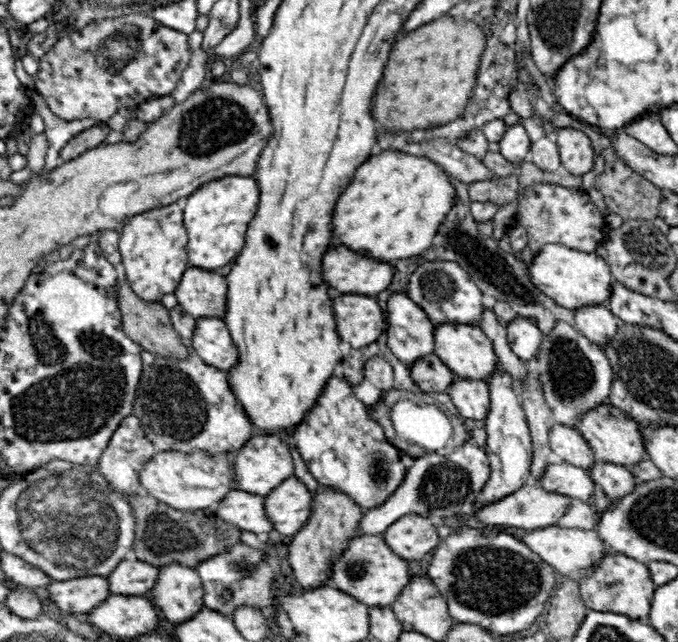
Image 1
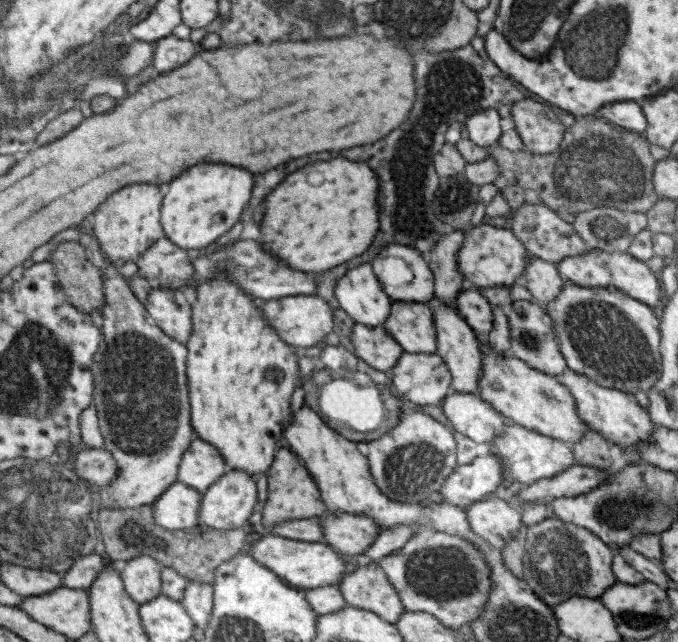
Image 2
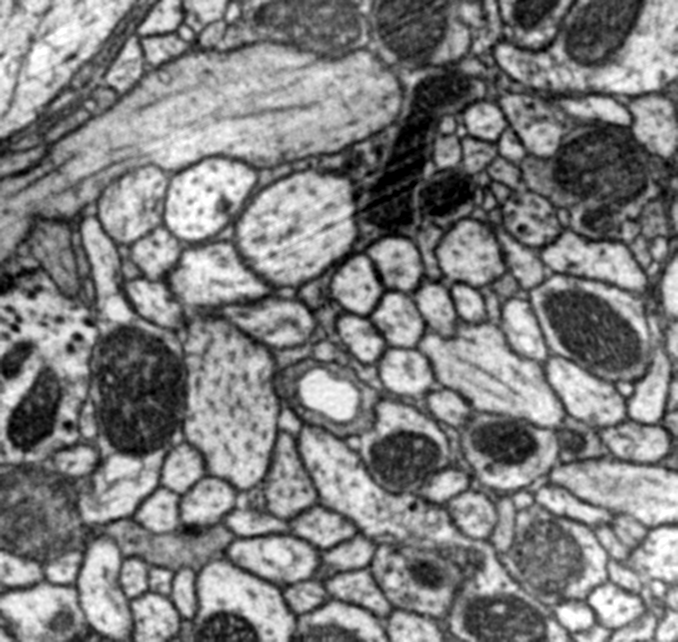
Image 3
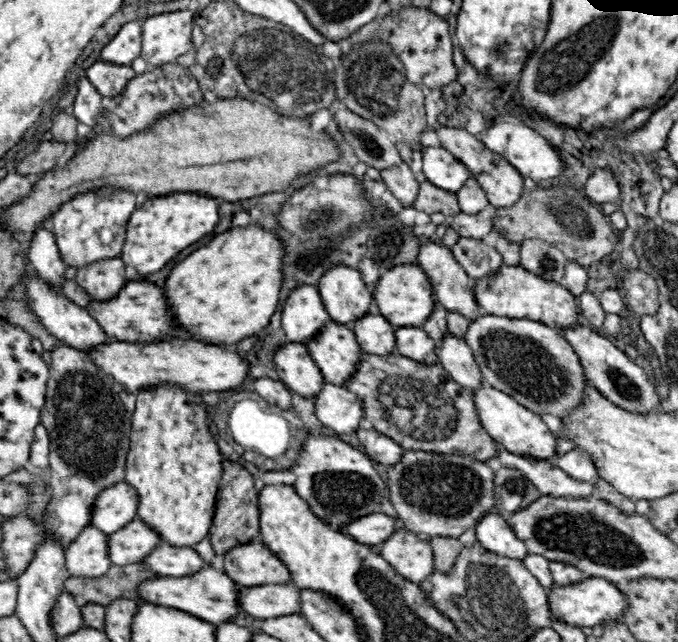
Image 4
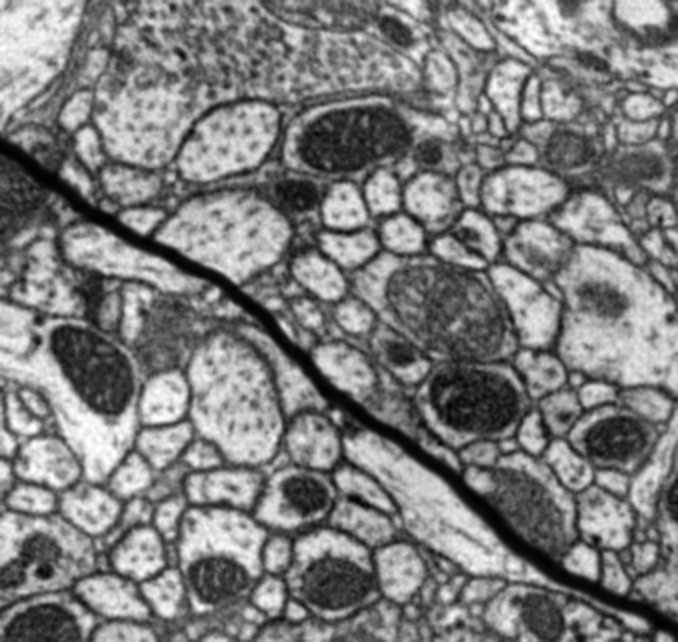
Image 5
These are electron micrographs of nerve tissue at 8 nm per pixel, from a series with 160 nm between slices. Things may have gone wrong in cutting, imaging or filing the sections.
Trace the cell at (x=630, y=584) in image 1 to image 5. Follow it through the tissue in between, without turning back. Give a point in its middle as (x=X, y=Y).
(x=525, y=518)

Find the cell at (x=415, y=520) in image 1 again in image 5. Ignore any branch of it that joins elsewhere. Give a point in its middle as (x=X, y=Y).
(x=311, y=441)

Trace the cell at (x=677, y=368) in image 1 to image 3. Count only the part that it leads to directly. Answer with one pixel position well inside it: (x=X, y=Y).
(x=597, y=326)

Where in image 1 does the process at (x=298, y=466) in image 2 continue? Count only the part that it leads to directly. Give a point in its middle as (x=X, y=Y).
(x=334, y=520)

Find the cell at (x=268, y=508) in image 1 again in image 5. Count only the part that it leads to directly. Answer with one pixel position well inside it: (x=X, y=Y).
(x=163, y=447)

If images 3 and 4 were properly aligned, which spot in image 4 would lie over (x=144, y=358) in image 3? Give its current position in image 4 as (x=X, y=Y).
(x=97, y=397)

